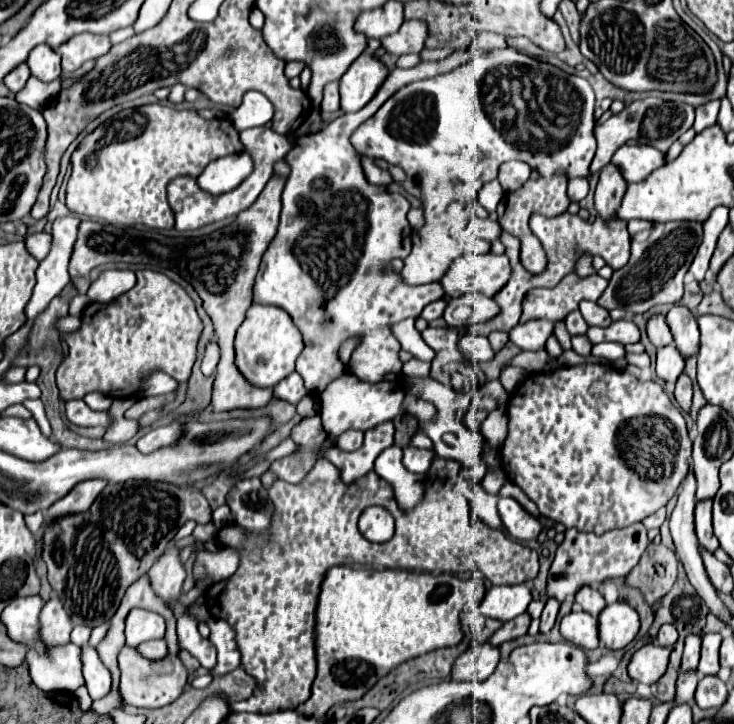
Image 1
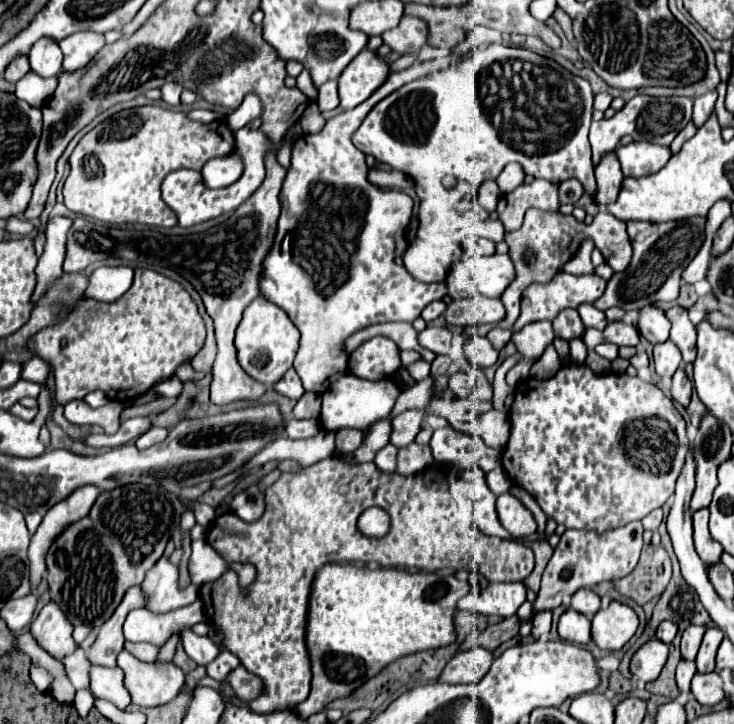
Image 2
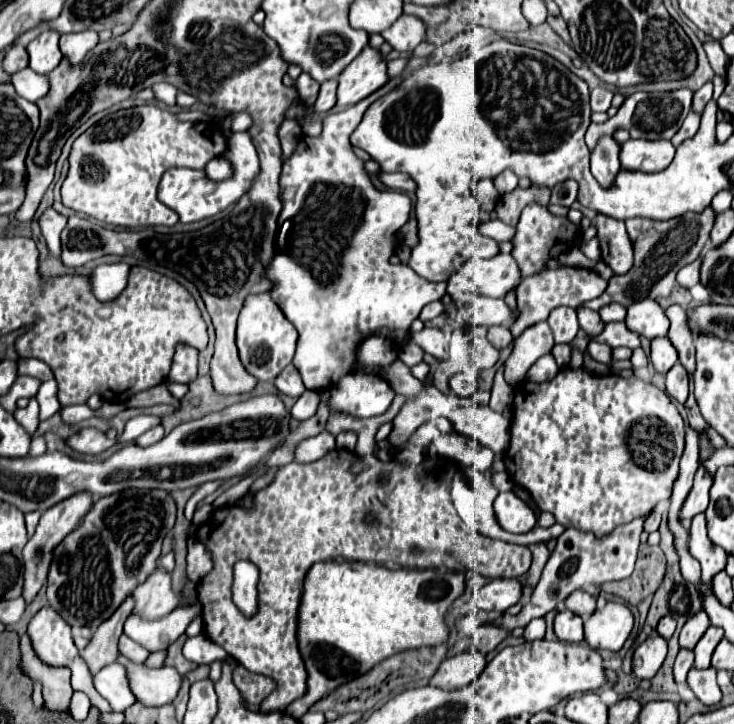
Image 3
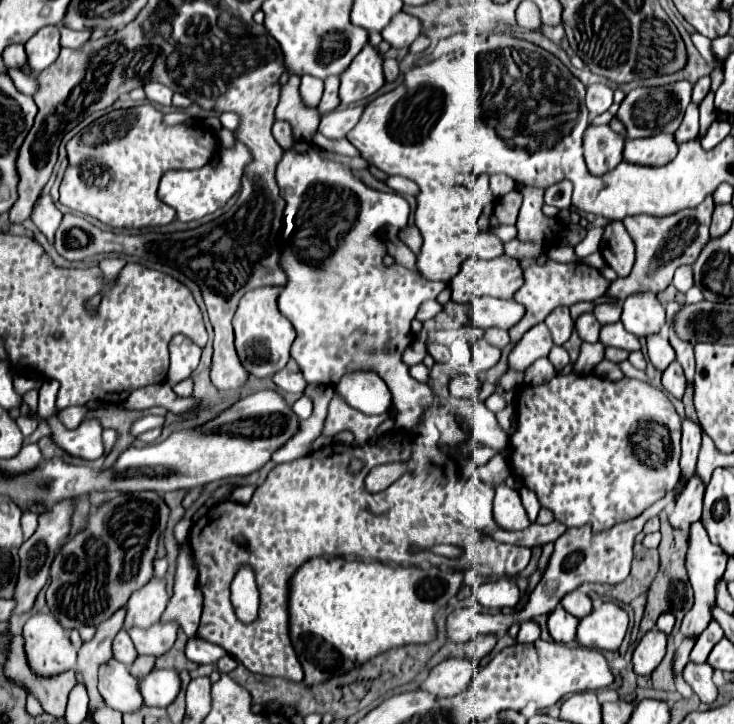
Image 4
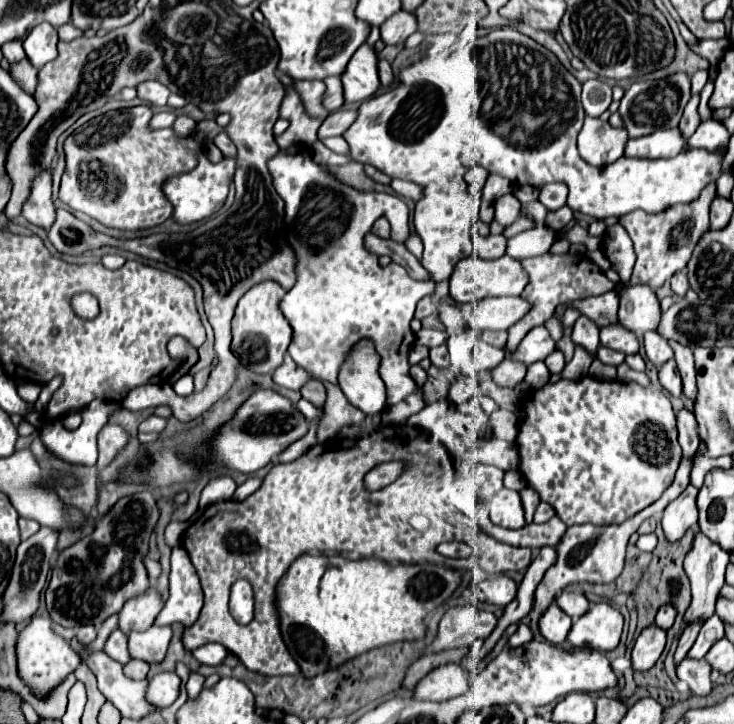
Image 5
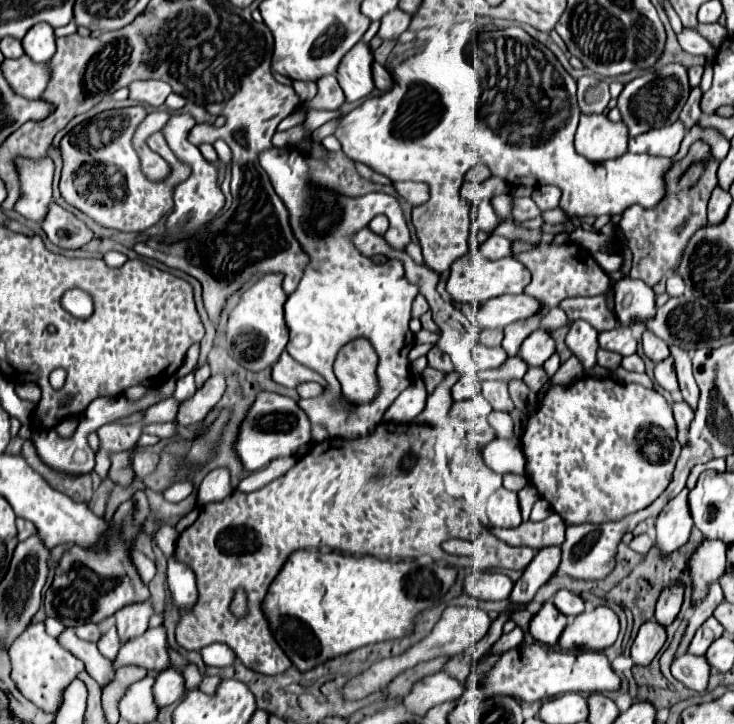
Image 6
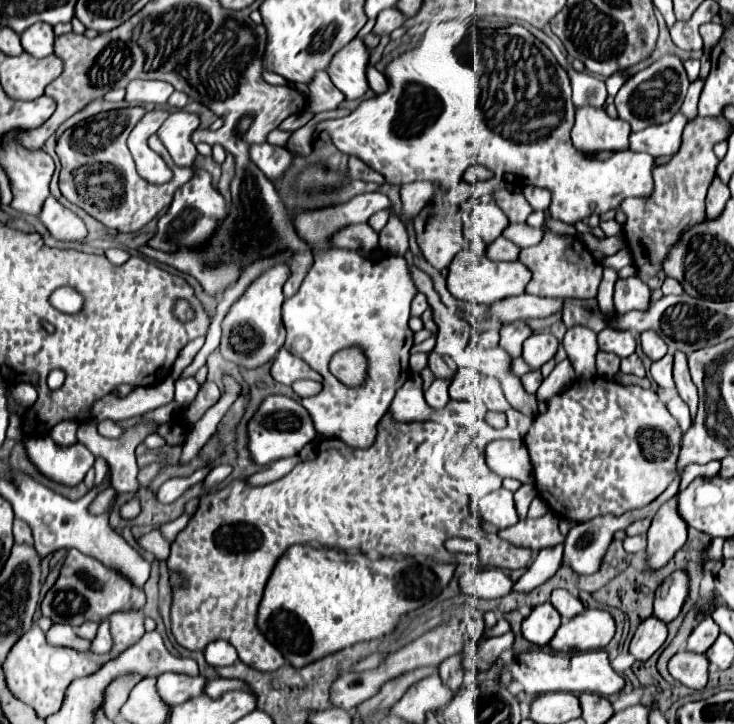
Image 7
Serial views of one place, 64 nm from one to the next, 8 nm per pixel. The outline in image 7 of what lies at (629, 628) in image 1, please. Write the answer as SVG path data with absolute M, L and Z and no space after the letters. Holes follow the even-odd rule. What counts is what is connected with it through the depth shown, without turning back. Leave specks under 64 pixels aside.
M584 610L560 624L554 638L548 642L548 648L564 654L600 650L612 640L614 630L614 620L606 610Z

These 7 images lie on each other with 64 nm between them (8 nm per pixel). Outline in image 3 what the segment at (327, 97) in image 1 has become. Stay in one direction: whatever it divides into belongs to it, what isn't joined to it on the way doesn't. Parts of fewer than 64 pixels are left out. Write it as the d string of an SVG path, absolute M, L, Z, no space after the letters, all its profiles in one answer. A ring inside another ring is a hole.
M334 78L322 82L318 100L314 102L314 112L316 114L326 114L336 106L336 86L338 86L338 80L334 80Z

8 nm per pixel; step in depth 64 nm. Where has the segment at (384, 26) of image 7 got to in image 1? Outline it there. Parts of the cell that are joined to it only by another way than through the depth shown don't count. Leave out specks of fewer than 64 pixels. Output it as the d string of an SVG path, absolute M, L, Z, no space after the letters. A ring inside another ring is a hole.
M404 20L404 24L400 26L398 32L382 38L382 46L386 48L386 52L396 54L396 56L410 54L410 52L418 54L424 48L426 36L428 36L428 28L424 22Z

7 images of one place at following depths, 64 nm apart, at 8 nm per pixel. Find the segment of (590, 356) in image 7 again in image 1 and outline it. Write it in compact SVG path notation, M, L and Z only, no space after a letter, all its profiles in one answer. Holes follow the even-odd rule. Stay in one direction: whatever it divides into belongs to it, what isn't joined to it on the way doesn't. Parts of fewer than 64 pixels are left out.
M582 302L580 304L580 312L584 316L584 320L590 324L590 326L600 326L600 328L606 328L612 320L608 316L608 310L600 308L596 302Z

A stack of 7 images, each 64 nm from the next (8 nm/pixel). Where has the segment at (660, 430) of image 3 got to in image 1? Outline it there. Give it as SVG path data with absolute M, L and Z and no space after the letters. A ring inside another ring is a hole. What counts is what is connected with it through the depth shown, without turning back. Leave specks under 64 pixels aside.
M596 362L564 366L552 374L530 374L510 398L508 420L510 432L500 450L502 470L536 502L542 516L566 528L604 534L640 522L666 506L690 468L692 442L686 432L684 416L670 402L662 386L656 382L640 382L628 372L610 370L610 366ZM596 382L604 382L608 388L604 388L602 394L592 394L590 388Z

